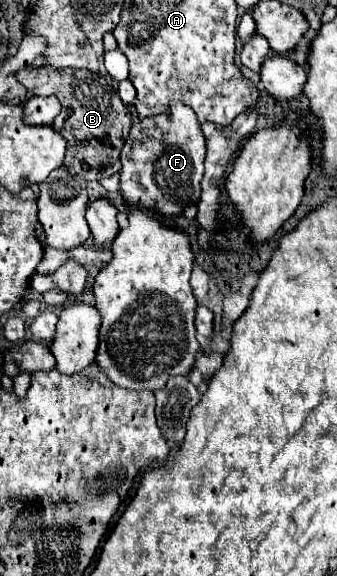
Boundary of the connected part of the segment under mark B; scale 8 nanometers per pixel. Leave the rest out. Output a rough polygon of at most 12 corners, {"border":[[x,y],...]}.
{"border":[[22,68],[32,94],[54,94],[64,166],[86,182],[122,170],[132,114],[108,78]]}

